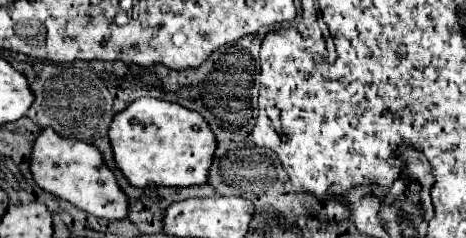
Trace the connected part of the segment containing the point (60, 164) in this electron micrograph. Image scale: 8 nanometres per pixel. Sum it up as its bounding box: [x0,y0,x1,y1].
[29,129,127,219]

